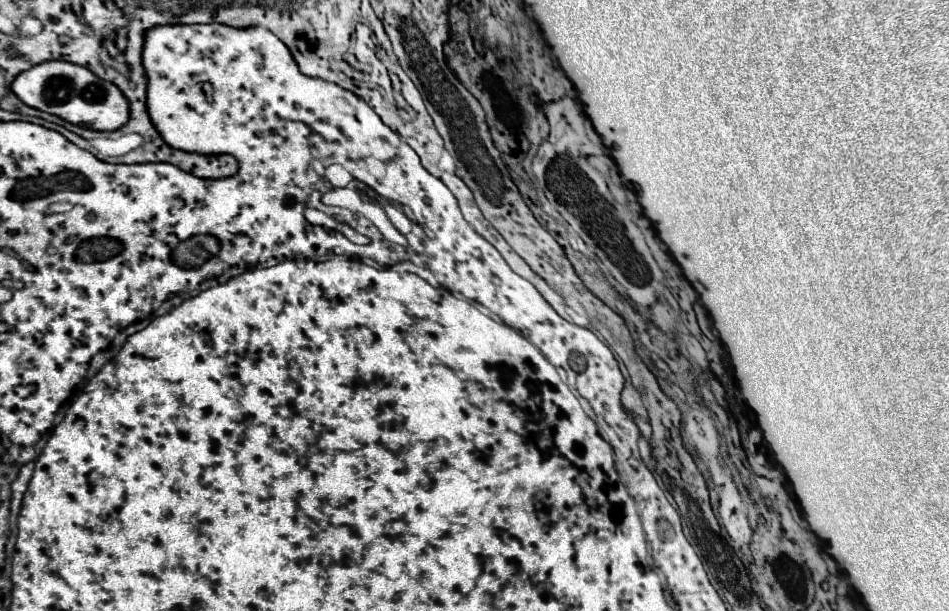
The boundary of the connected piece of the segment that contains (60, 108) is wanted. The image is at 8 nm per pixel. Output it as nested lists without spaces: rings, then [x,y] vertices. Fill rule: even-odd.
[[[45,61],[19,73],[11,91],[29,107],[57,115],[69,123],[97,131],[115,131],[129,121],[129,101],[121,89],[109,81],[97,79],[87,67],[67,61]]]

